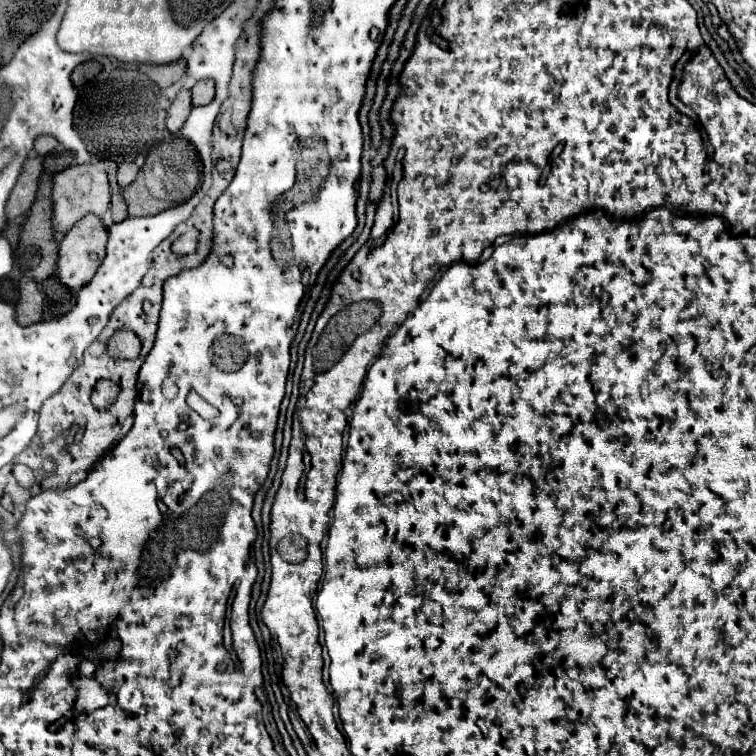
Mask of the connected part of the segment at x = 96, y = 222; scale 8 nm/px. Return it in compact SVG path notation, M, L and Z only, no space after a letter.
M88 214L80 222L76 222L74 228L60 242L58 262L56 262L58 282L64 284L68 290L80 290L84 284L88 284L88 280L96 274L98 266L102 264L102 260L106 256L106 252L104 252L106 250L106 240L108 240L108 232L102 226L102 220L98 216Z

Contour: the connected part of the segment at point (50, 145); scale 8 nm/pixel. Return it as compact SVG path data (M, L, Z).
M38 136L36 142L34 142L34 150L36 150L40 156L46 156L46 154L52 152L56 146L58 146L58 142L56 142L52 136Z

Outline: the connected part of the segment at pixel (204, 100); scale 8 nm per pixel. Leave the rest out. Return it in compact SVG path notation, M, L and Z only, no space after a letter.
M200 80L194 84L192 92L192 106L206 106L214 98L214 82L212 80Z

